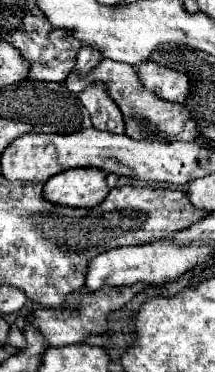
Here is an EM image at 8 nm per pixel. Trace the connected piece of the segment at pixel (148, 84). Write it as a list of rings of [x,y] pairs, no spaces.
[[[144,61],[138,67],[140,81],[146,89],[152,89],[160,99],[184,103],[190,93],[190,77],[186,73],[160,67],[152,61]]]

